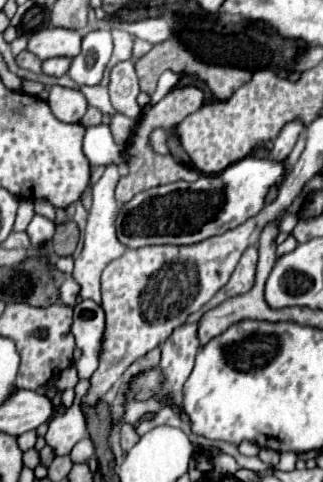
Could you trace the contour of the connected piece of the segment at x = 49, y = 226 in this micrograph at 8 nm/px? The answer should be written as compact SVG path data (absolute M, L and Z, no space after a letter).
M35 214L33 220L27 226L27 234L31 238L31 246L33 248L41 248L41 246L45 246L45 244L49 244L53 240L55 222L51 222L51 220Z

